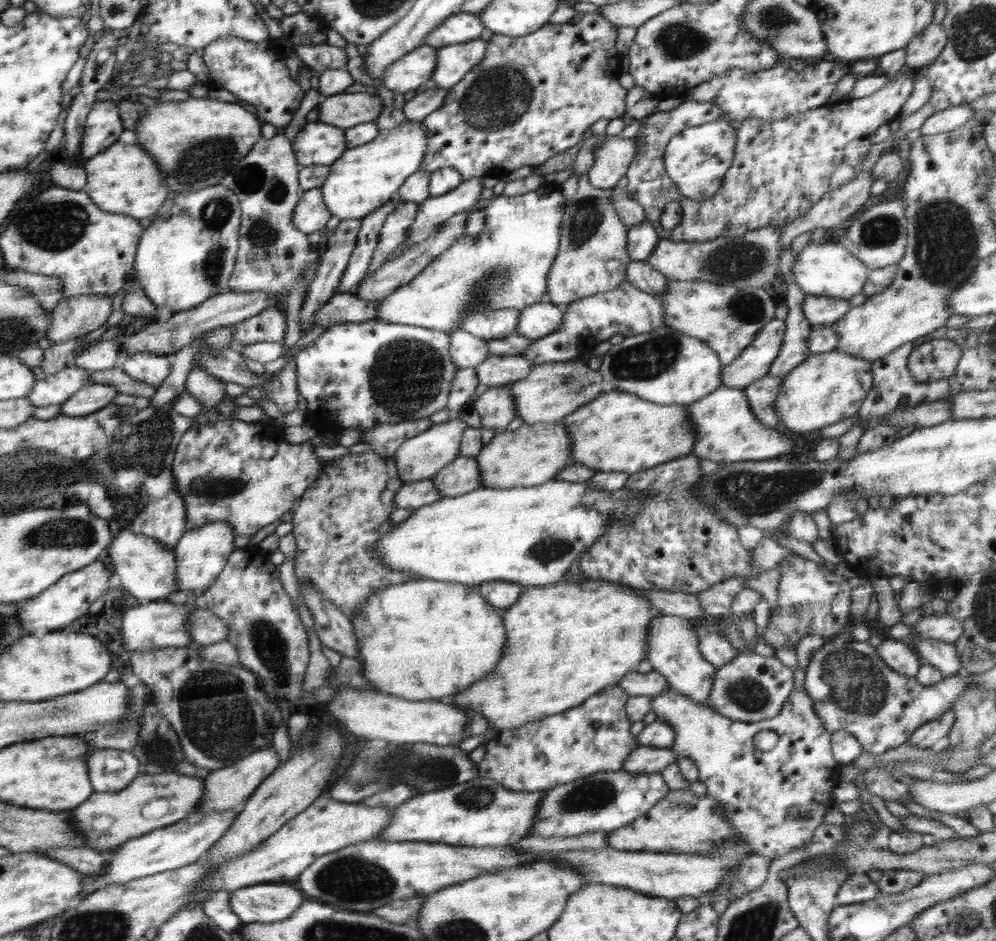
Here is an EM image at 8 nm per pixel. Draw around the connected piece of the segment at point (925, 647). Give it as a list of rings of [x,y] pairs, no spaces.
[[[916,635],[912,640],[914,644],[911,646],[917,651],[921,660],[937,668],[945,677],[952,677],[963,669],[954,643],[932,638],[922,639]]]

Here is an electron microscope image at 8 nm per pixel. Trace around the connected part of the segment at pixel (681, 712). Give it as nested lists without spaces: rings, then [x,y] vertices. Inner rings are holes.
[[[672,686],[652,697],[650,711],[655,711],[656,718],[666,721],[674,729],[676,738],[670,749],[676,753],[676,762],[690,759],[696,763],[698,778],[706,784],[706,795],[716,797],[724,819],[738,831],[741,840],[750,844],[754,855],[773,860],[811,842],[814,831],[829,811],[834,787],[841,782],[841,772],[840,764],[832,754],[832,735],[816,714],[814,699],[810,698],[805,686],[792,689],[774,718],[758,722],[735,721],[722,716],[709,706],[692,702]],[[760,730],[774,730],[779,736],[777,744],[770,751],[760,751],[755,745],[754,737]]]

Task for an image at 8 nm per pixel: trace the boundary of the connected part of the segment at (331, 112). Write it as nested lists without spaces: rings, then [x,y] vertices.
[[[342,92],[322,97],[314,109],[314,120],[346,129],[377,120],[383,108],[378,94]]]

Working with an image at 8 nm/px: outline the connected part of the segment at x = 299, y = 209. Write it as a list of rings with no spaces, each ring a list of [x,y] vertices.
[[[312,189],[301,193],[292,218],[296,229],[309,235],[324,227],[330,218],[332,213],[324,203],[321,190]]]

